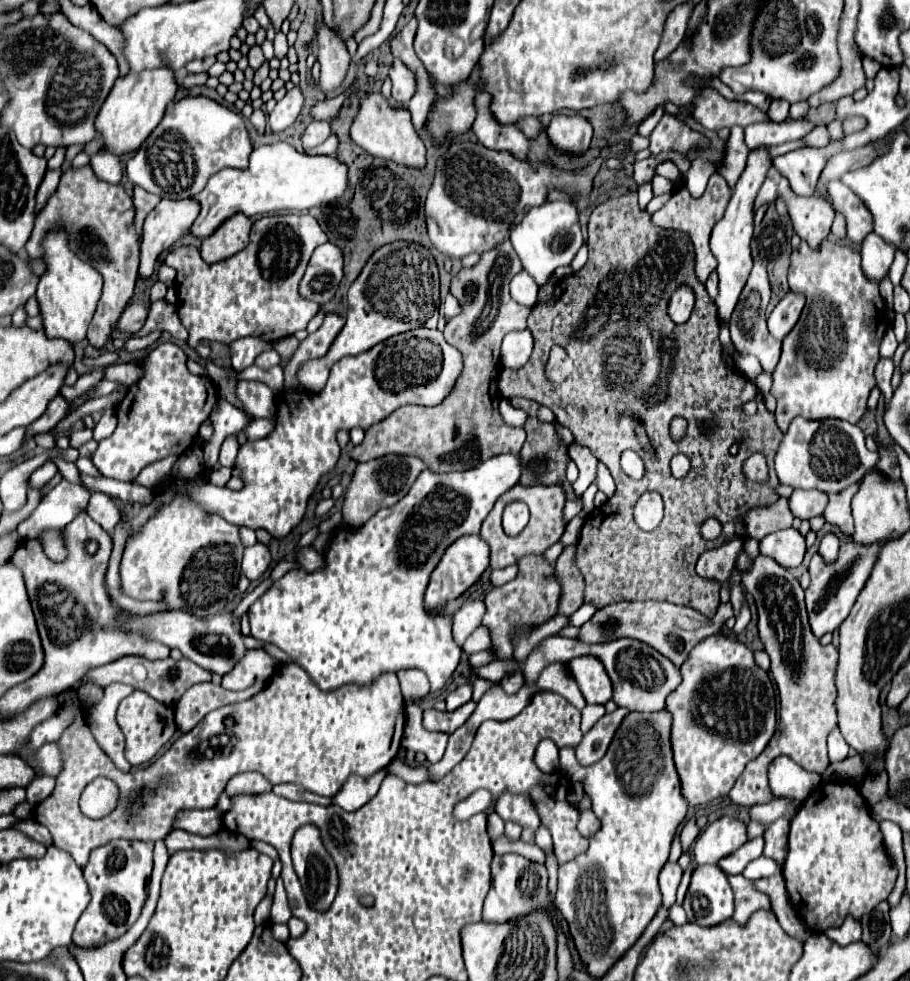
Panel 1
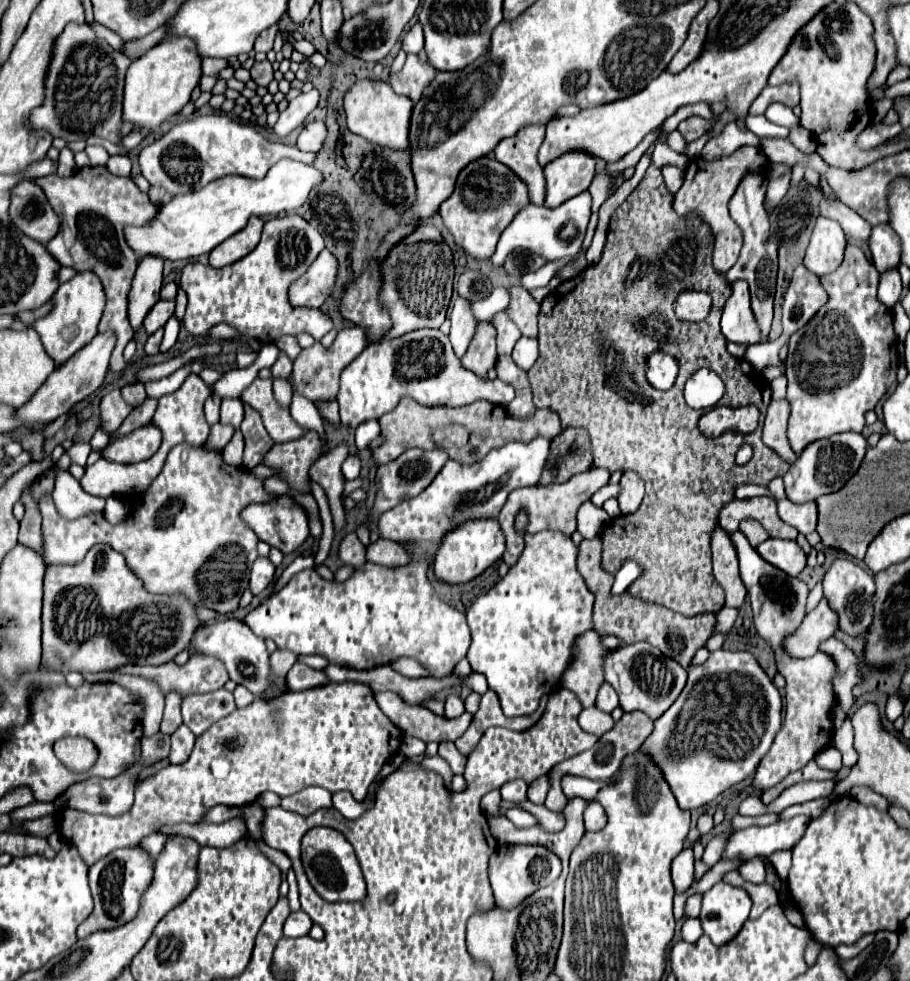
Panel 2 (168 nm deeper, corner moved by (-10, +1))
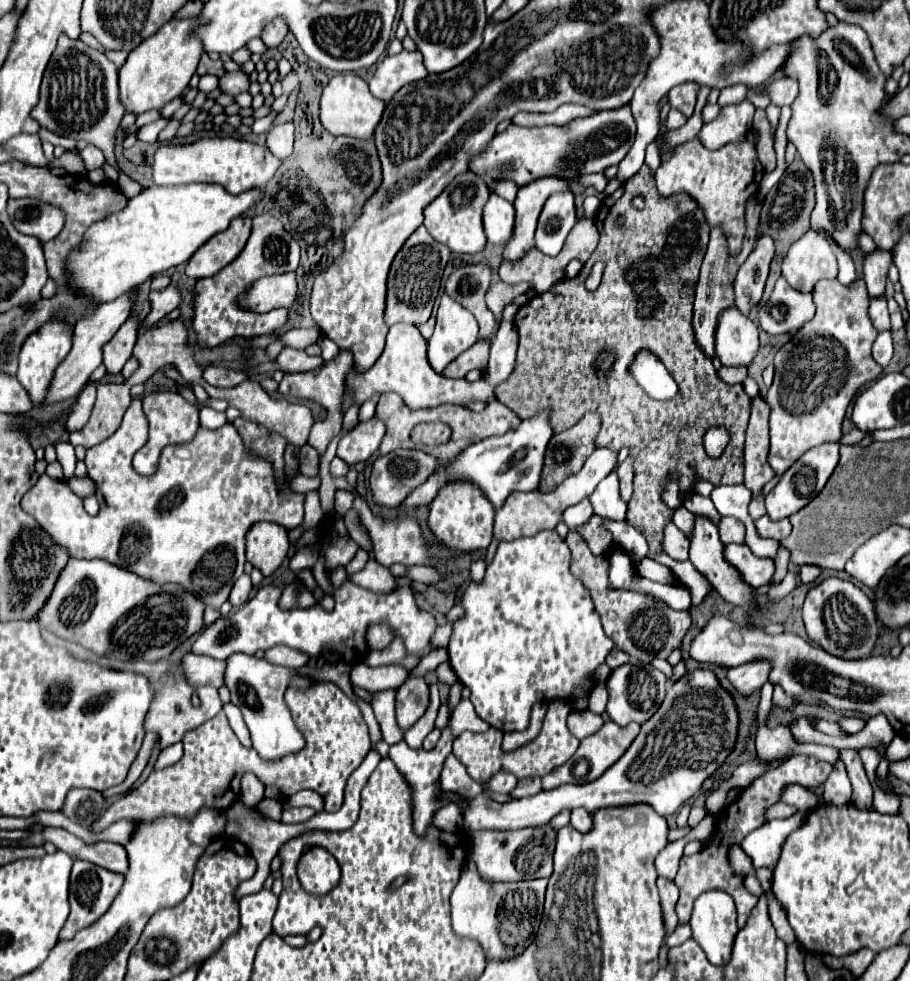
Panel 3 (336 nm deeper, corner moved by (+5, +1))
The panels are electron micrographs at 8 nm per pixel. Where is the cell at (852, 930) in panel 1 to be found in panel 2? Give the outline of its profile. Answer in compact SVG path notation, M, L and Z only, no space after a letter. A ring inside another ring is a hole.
M872 933L862 935L862 937L860 937L856 943L852 943L852 945L838 945L838 947L836 947L836 953L838 953L838 957L840 957L840 959L848 961L848 959L856 957L864 947L868 947L868 943L872 943L872 939L874 939L874 935L872 935Z

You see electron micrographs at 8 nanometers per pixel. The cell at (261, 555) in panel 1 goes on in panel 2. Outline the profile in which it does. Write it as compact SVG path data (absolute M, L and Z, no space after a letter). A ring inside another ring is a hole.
M258 557L254 561L252 573L250 573L250 591L254 595L264 591L270 585L270 581L274 579L274 571L276 571L276 567L272 565L272 561L268 557Z

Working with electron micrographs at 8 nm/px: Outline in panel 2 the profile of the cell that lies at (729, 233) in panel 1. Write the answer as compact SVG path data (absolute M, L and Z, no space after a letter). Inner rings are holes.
M744 279L732 283L732 295L728 297L722 313L722 333L728 341L734 343L760 343L760 329L756 327L750 309L750 293Z

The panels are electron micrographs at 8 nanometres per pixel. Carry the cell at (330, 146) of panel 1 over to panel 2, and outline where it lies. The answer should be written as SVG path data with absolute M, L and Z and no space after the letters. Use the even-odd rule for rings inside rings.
M206 115L186 119L174 125L168 133L158 137L154 143L142 149L140 153L140 173L150 181L166 189L172 197L198 191L214 179L224 175L244 175L250 179L262 179L272 167L272 163L282 157L290 157L302 163L314 163L316 153L304 153L298 147L284 143L270 143L264 139L254 126L230 119L228 115Z

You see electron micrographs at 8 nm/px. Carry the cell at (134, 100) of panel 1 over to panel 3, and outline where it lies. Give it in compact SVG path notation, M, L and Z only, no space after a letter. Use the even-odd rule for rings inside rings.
M201 17L171 19L155 35L145 39L141 47L135 47L129 53L125 65L119 69L121 103L127 111L139 115L147 109L161 109L171 99L183 95L203 55L203 43L195 35L195 27L201 23L205 23Z

